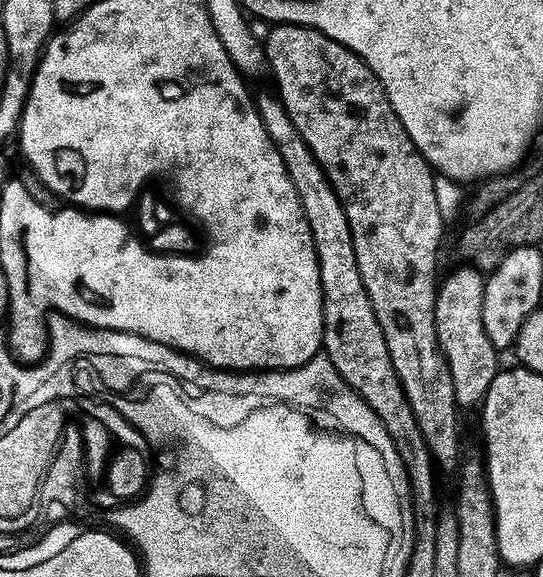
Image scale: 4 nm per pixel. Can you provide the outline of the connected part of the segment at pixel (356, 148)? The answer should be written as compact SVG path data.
M276 24L269 29L271 32L264 36L264 47L266 49L266 64L268 72L274 75L276 95L281 100L288 118L292 118L292 126L304 138L308 150L316 158L316 162L322 167L322 173L326 175L326 181L334 187L336 198L344 210L344 218L348 218L348 230L352 234L352 246L356 254L356 266L360 270L360 278L364 282L364 290L370 299L372 310L378 319L380 330L384 334L384 342L388 346L388 354L392 358L392 366L396 370L396 378L400 378L400 386L408 398L408 406L412 406L412 414L416 418L416 426L420 426L420 434L424 438L426 448L430 451L430 459L434 461L439 469L453 473L460 463L458 456L458 413L460 407L454 398L452 376L442 356L441 346L437 340L436 321L434 321L435 296L438 294L439 285L434 280L434 271L438 268L438 243L442 240L442 227L444 221L441 218L440 210L437 209L436 193L433 190L435 173L432 171L425 158L416 150L412 138L404 130L400 118L392 110L388 102L386 92L382 89L382 83L374 77L374 72L363 62L360 57L348 50L340 42L320 34L314 28L305 28L299 24Z

